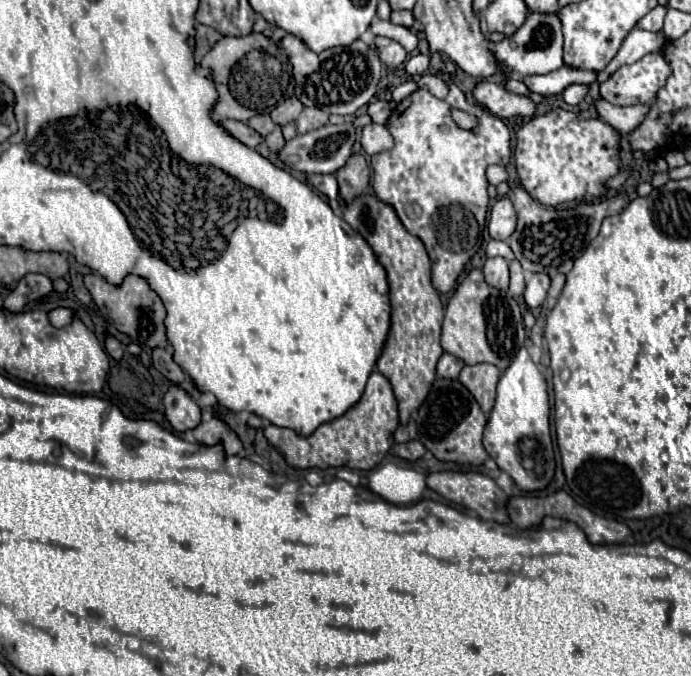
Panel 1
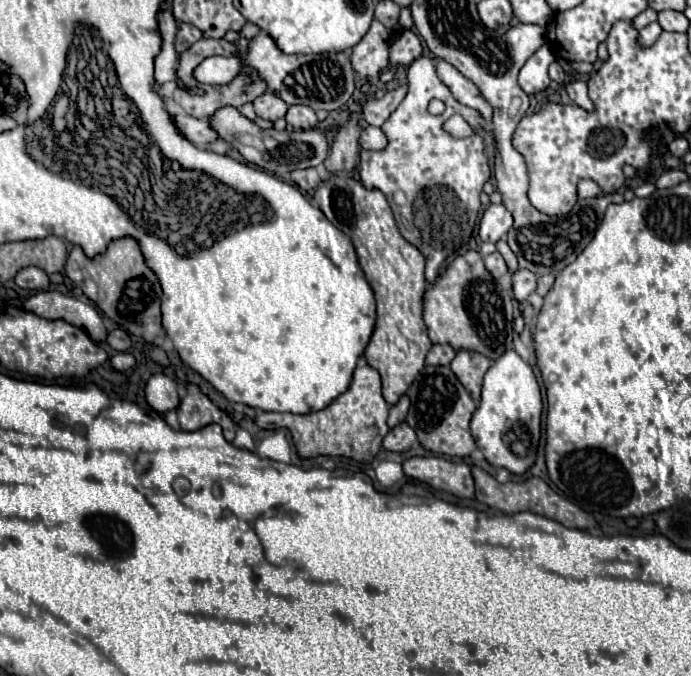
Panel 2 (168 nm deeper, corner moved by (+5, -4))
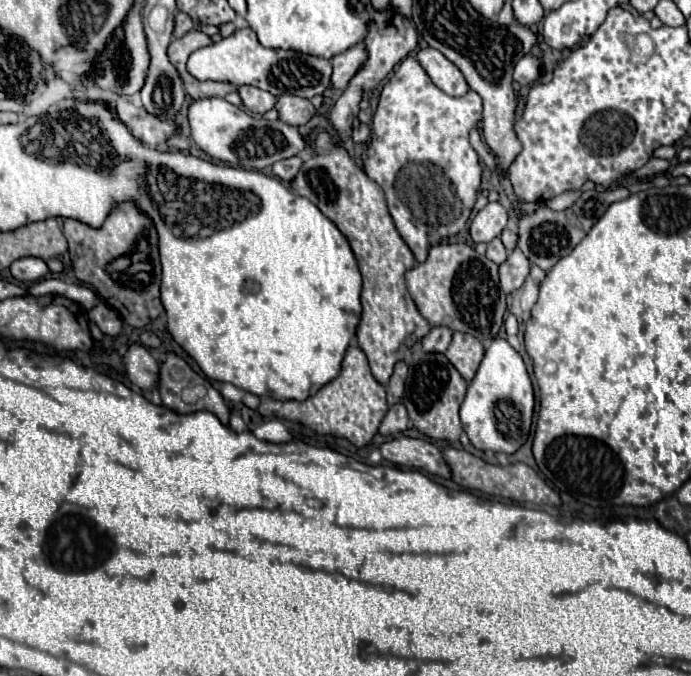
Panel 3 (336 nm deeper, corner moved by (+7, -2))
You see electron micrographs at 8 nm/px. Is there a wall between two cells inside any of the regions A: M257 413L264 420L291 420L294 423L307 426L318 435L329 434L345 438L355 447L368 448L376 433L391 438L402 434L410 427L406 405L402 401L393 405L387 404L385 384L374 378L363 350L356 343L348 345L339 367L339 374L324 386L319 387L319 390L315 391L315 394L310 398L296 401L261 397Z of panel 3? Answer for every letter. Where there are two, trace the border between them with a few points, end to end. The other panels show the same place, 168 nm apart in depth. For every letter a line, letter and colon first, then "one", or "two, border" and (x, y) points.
A: two, border (389, 405), (381, 418), (377, 428), (378, 432)

